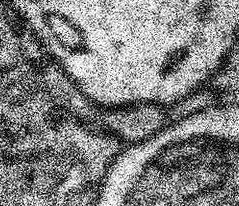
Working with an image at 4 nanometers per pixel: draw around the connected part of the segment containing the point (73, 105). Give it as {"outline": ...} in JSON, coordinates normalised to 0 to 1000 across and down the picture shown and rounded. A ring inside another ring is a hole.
{"outline":[[[100,146],[79,175],[79,214],[88,257],[105,257],[105,277],[146,335],[146,369],[163,379],[172,432],[188,432],[222,510],[264,553],[456,646],[515,704],[623,684],[623,665],[674,646],[686,617],[703,612],[703,544],[661,500],[561,500],[536,519],[423,519],[372,471],[356,471],[356,451],[314,408],[305,374],[289,374],[289,354],[272,354],[259,316],[201,267],[176,199],[138,155]]]}

